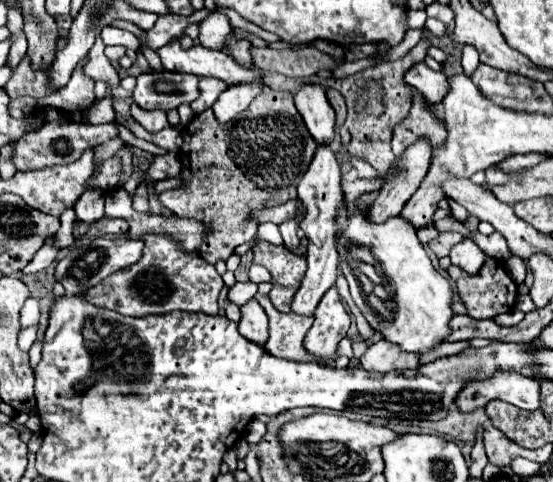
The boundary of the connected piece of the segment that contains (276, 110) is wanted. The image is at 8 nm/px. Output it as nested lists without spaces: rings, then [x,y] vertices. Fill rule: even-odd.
[[[270,88],[266,92],[260,92],[252,100],[252,104],[240,114],[240,118],[234,118],[226,124],[214,118],[212,108],[196,114],[184,128],[182,138],[184,138],[184,144],[180,146],[182,186],[174,190],[164,190],[158,198],[166,208],[176,212],[176,216],[198,220],[208,228],[208,232],[202,238],[200,256],[204,256],[206,262],[210,264],[226,260],[236,246],[256,238],[258,222],[254,222],[254,218],[250,216],[252,212],[274,208],[296,198],[296,186],[302,180],[306,168],[310,166],[316,148],[316,140],[310,136],[302,116],[294,106],[292,92],[288,90],[276,92]]]

